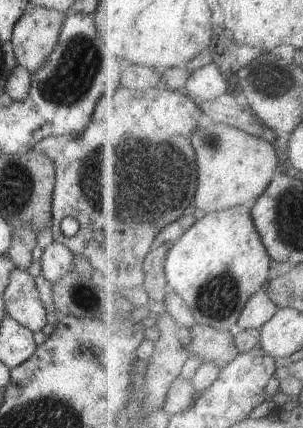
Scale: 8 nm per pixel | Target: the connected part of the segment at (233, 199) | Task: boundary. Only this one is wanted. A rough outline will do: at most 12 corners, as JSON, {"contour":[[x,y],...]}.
{"contour":[[204,112],[192,140],[206,213],[252,205],[276,146]]}

